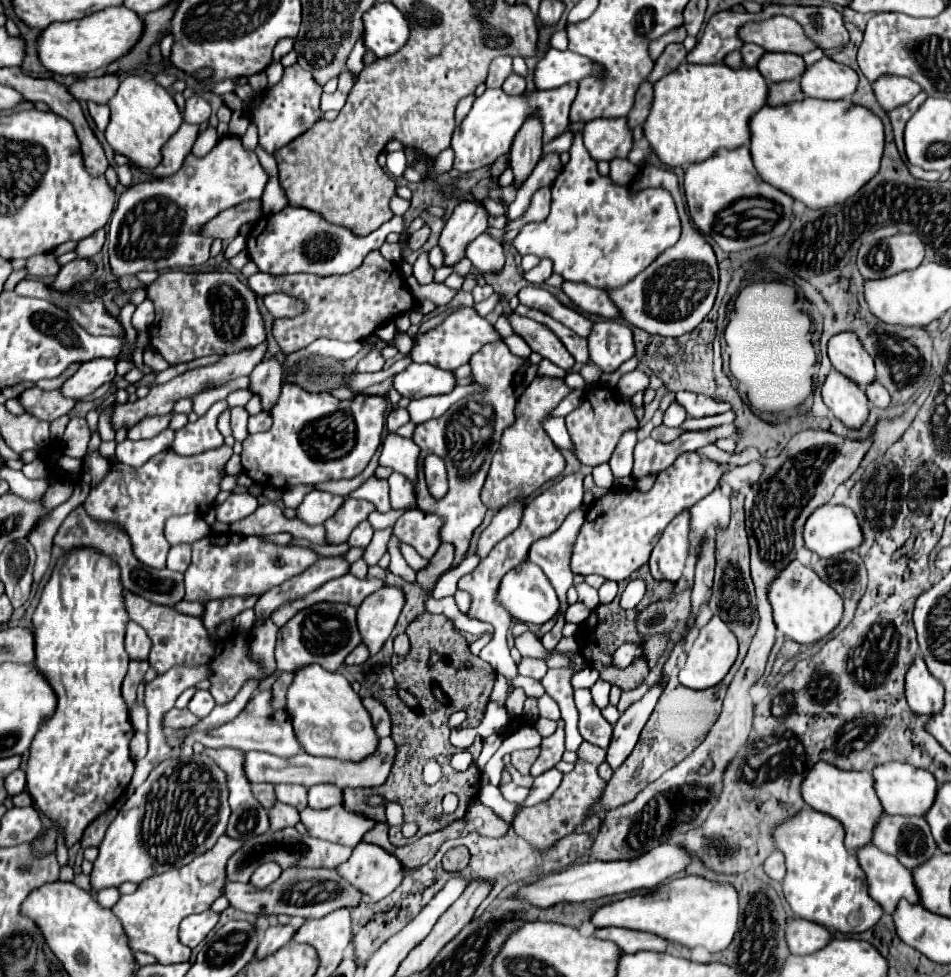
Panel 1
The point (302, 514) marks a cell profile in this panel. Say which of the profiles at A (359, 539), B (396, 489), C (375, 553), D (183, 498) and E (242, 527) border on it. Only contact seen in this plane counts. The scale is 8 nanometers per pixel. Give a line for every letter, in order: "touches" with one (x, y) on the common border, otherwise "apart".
A: apart
B: apart
C: apart
D: apart
E: touches (307, 524)

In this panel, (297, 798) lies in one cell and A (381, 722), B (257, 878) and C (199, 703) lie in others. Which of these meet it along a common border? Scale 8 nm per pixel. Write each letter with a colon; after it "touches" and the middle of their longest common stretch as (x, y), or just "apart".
A: apart
B: apart
C: apart

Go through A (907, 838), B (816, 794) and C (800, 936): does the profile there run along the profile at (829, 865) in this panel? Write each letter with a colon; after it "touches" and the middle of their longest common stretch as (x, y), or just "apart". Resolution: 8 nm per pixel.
A: apart
B: touches (841, 825)
C: touches (813, 921)

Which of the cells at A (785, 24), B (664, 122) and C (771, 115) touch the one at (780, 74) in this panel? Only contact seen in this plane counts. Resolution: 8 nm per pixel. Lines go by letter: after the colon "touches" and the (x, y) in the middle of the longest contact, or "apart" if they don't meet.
A: touches (785, 52)
B: touches (762, 75)
C: apart

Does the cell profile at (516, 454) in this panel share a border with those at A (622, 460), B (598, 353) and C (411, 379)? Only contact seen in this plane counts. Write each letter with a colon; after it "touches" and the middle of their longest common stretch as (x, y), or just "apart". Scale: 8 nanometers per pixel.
A: apart
B: apart
C: apart

